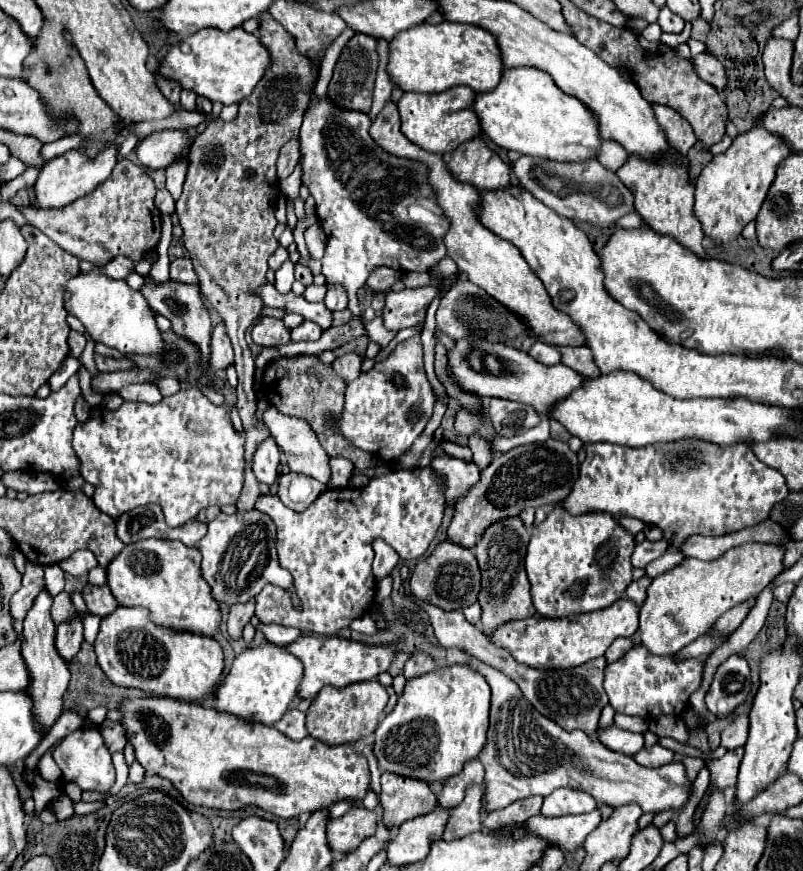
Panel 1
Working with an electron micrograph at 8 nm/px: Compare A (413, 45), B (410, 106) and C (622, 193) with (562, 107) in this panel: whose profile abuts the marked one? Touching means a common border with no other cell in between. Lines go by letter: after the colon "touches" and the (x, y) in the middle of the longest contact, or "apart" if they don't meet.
A: touches (495, 86)
B: touches (476, 114)
C: touches (555, 160)

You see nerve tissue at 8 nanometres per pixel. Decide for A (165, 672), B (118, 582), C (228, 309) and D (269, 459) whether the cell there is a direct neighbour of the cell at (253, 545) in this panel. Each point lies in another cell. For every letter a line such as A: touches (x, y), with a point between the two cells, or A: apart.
A: apart
B: touches (204, 577)
C: touches (245, 510)
D: apart

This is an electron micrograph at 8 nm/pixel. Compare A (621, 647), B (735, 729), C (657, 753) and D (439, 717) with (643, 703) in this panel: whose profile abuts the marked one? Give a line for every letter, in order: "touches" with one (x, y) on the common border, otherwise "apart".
A: touches (622, 655)
B: apart
C: apart
D: apart

